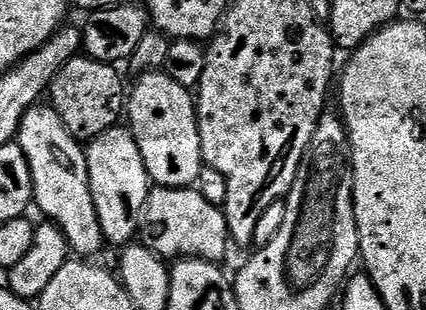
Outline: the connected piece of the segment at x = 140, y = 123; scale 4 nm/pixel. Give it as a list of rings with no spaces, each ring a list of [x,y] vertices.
[[[162,70],[144,72],[138,79],[135,89],[132,92],[130,89],[125,112],[128,117],[131,115],[129,127],[141,150],[148,177],[161,188],[190,188],[198,181],[204,166],[196,97],[188,88],[181,86],[181,82],[173,82],[173,78],[169,78]]]

